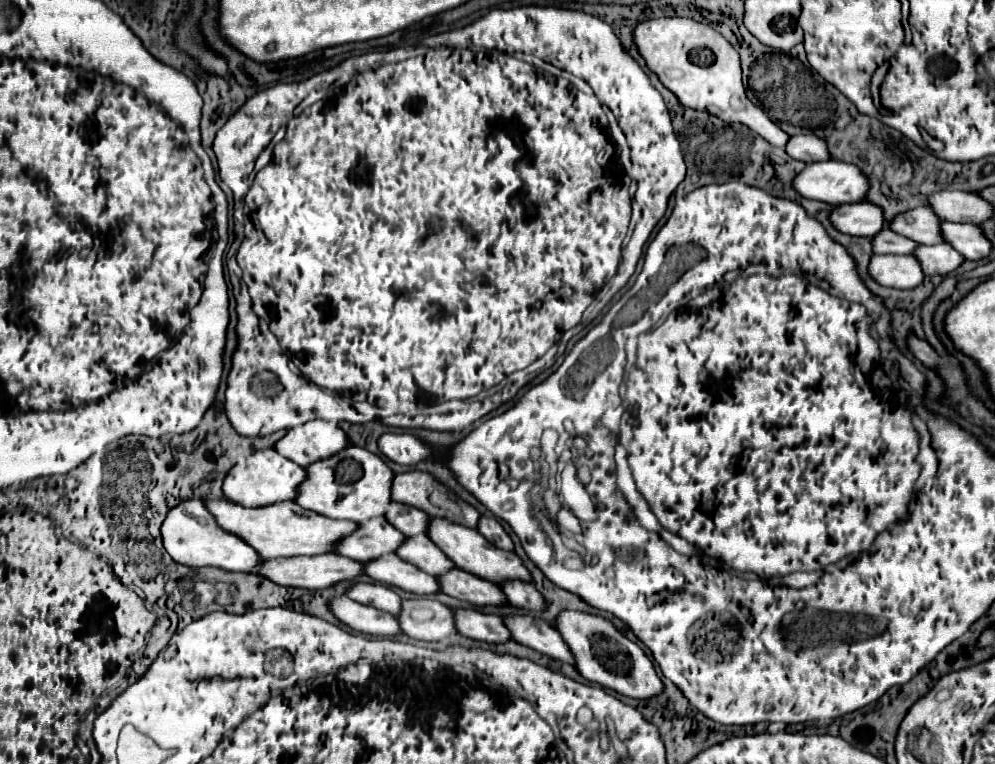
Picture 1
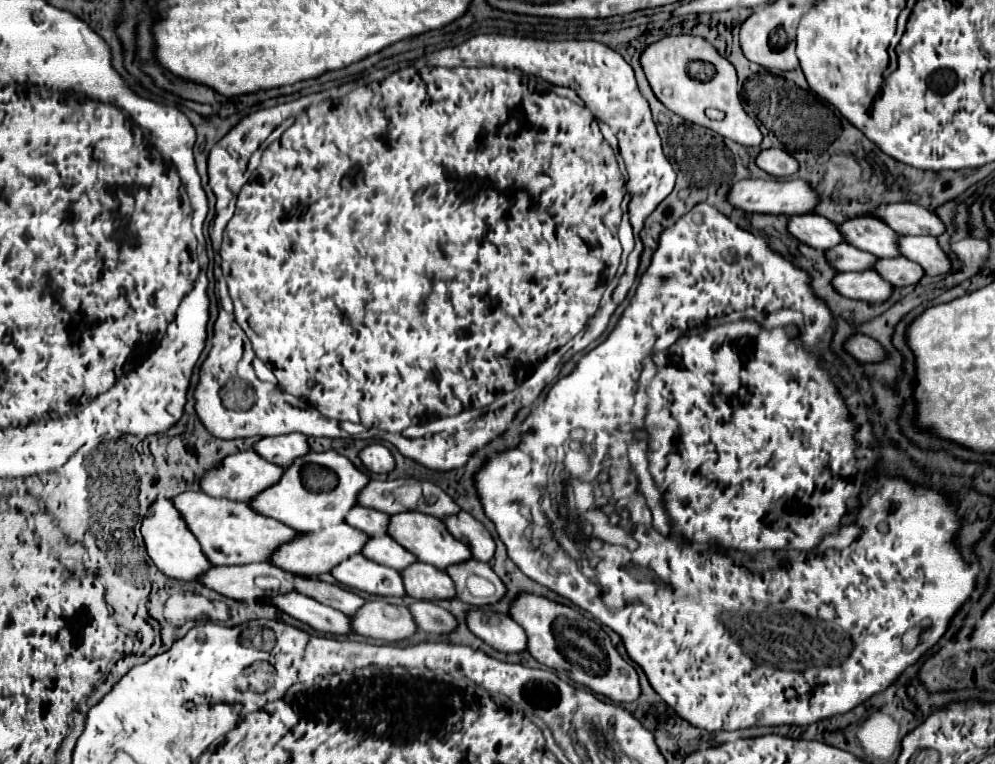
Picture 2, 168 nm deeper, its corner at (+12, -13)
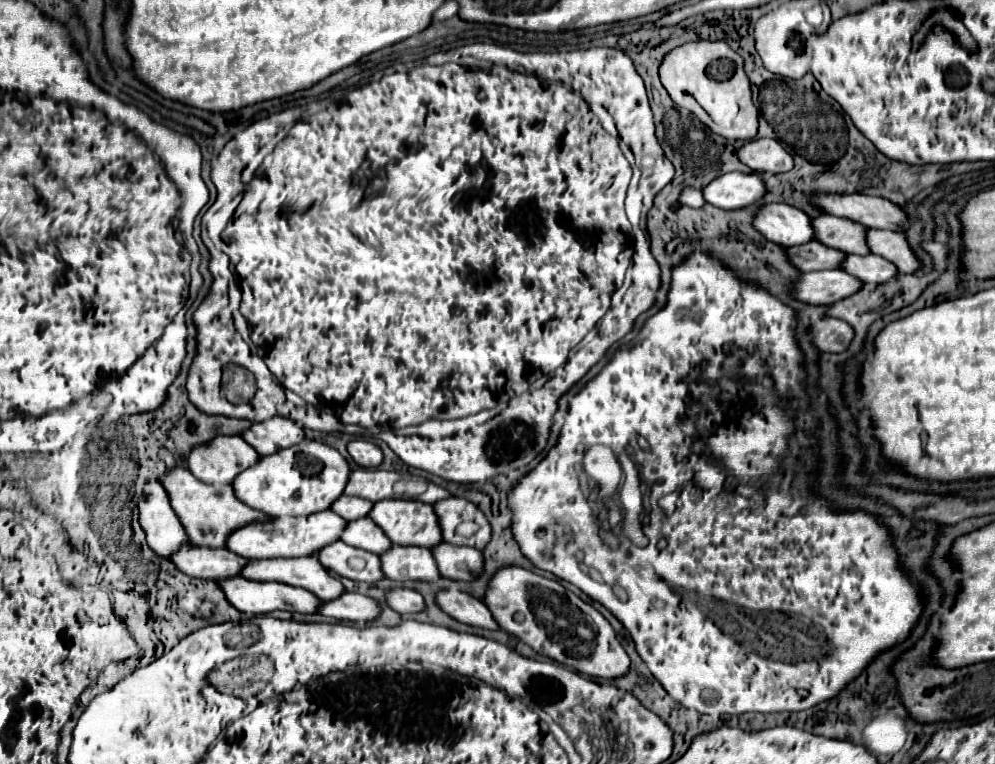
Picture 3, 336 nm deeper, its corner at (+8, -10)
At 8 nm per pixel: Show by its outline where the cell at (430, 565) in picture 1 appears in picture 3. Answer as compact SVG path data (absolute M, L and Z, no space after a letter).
M357 518L355 522L347 522L347 530L343 530L341 540L377 556L391 548L391 540L383 534L383 530L379 530L379 526L375 526L375 522L371 522L371 518Z

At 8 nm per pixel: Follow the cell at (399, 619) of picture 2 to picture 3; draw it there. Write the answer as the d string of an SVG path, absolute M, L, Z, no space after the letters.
M341 594L335 602L321 602L319 614L323 618L335 620L349 620L349 622L367 622L375 614L379 614L379 604L361 594Z

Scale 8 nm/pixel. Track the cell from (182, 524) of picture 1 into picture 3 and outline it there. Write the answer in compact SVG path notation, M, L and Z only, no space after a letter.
M155 480L145 486L145 492L139 500L139 524L147 534L149 548L163 558L169 558L181 544L189 542L169 504L165 488Z

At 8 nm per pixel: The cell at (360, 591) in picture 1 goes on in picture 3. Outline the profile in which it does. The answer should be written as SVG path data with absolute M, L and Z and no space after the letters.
M261 558L259 562L247 560L247 570L243 570L243 578L299 586L313 592L323 602L333 600L345 592L343 584L337 578L333 578L317 562L317 558Z

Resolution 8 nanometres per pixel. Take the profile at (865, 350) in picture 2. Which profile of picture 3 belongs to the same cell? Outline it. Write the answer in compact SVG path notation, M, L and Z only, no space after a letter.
M823 318L811 326L811 342L821 352L843 352L853 338L853 330L847 322L835 318Z

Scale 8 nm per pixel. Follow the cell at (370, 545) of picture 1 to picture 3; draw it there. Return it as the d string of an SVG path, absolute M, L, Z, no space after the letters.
M323 510L319 514L311 514L307 518L271 518L271 522L251 522L251 526L243 526L243 530L235 530L231 538L227 538L227 550L243 556L243 558L299 558L313 556L325 544L339 540L345 528L343 518L339 518L331 510Z

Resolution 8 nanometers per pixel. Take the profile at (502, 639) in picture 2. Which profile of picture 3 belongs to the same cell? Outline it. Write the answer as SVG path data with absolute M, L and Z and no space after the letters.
M439 590L435 594L435 604L449 614L451 618L471 624L471 626L481 626L481 628L489 628L489 630L499 630L499 624L493 620L489 608L473 598L467 592L461 590Z

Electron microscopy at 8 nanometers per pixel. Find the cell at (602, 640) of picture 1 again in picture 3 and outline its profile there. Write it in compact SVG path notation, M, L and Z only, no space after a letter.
M505 566L489 580L483 602L501 630L517 636L535 652L559 664L597 678L617 678L629 672L631 660L615 638L611 624L591 604L565 590L557 580L549 580L521 566Z

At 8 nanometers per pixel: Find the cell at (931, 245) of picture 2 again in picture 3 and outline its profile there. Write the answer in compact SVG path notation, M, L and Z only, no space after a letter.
M867 230L867 246L871 246L871 254L887 258L891 264L895 264L901 274L913 274L921 266L901 232Z

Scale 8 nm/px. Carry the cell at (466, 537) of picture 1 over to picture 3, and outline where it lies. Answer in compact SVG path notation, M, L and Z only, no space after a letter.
M391 498L383 502L375 502L371 512L367 514L393 544L401 546L423 546L423 548L433 548L435 544L443 542L441 538L441 528L437 522L437 516L433 512L433 506L423 504L419 500L401 500L401 498Z

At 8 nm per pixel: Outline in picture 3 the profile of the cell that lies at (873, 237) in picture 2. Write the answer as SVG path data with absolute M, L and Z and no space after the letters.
M821 214L819 218L811 220L811 226L815 226L815 240L823 246L843 250L845 254L869 254L865 242L867 228L857 222Z

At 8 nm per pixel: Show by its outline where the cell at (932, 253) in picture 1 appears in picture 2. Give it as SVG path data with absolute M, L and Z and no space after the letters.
M895 257L895 259L879 259L875 263L875 269L879 275L883 275L885 281L889 281L895 287L905 285L917 285L925 273L921 265L915 265L913 261L907 261L907 257Z

